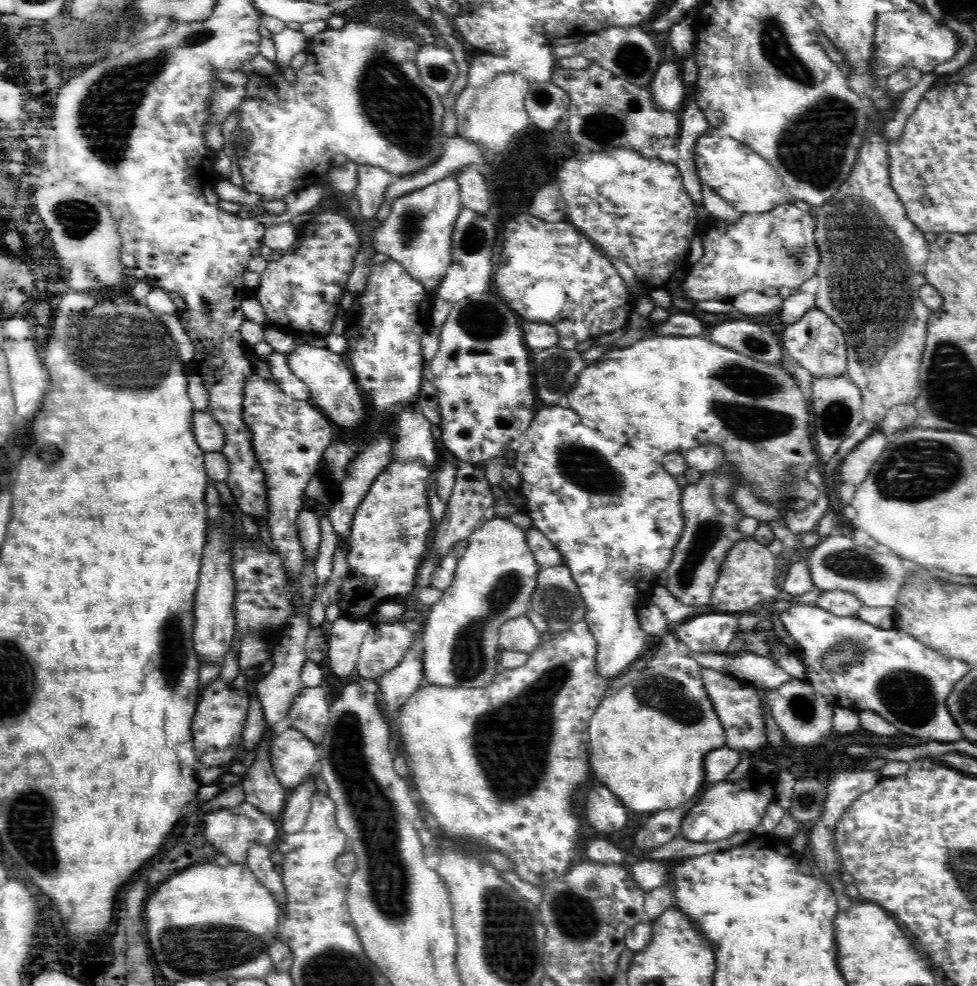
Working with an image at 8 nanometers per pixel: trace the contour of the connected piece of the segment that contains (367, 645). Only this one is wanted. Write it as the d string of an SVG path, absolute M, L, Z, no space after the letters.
M400 622L374 624L372 630L364 636L360 646L357 662L358 674L363 677L379 677L392 670L405 655L405 652L414 644L415 632L406 629Z

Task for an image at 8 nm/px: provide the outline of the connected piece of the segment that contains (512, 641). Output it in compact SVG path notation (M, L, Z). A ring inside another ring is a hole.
M525 614L508 621L500 628L500 646L505 650L532 652L542 640L542 634Z

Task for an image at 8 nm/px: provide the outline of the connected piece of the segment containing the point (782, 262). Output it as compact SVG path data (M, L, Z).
M788 202L779 204L768 212L754 215L743 214L738 223L728 224L717 220L713 228L705 232L702 258L687 269L687 277L681 283L682 292L692 300L731 299L748 290L763 292L768 286L780 289L786 286L790 290L798 289L802 282L810 280L820 264L820 251L815 243L816 217Z

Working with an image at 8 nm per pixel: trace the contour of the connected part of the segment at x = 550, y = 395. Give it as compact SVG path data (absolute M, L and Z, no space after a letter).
M558 345L533 350L532 360L536 395L548 405L567 396L577 376L586 368L582 353Z

